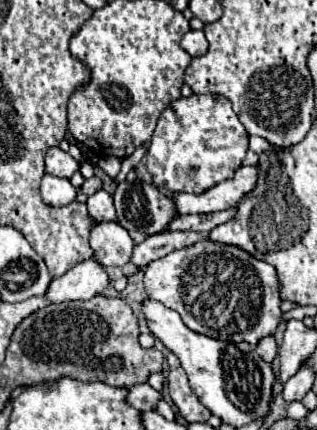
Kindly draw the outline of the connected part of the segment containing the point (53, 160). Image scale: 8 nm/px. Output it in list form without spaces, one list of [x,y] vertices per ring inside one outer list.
[[[50,148],[46,152],[46,172],[58,178],[72,178],[80,170],[80,164],[64,150]]]

